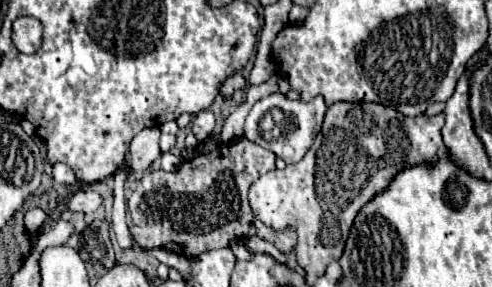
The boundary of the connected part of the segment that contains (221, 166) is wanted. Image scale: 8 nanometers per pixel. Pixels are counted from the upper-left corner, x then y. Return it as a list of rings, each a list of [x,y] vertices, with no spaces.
[[[241,138],[237,144],[223,144],[209,154],[183,162],[177,172],[147,172],[127,198],[127,210],[131,214],[129,232],[143,250],[163,246],[187,258],[217,248],[229,248],[231,242],[247,234],[255,234],[287,254],[297,242],[297,232],[293,228],[273,230],[265,226],[247,204],[251,182],[269,170],[275,170],[275,154]]]

